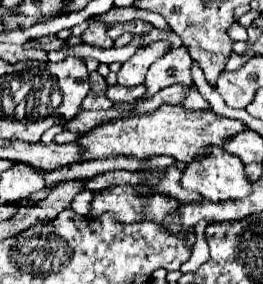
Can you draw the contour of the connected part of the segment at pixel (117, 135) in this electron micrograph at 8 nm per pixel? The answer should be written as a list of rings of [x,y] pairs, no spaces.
[[[163,106],[147,114],[131,114],[119,118],[109,124],[101,124],[101,128],[93,128],[93,132],[77,138],[81,146],[81,156],[85,160],[109,158],[109,156],[139,156],[147,158],[153,154],[173,156],[175,160],[189,162],[193,156],[199,156],[207,150],[207,146],[221,146],[229,136],[243,132],[247,126],[241,120],[231,120],[217,116],[215,112],[193,112],[183,106]]]

